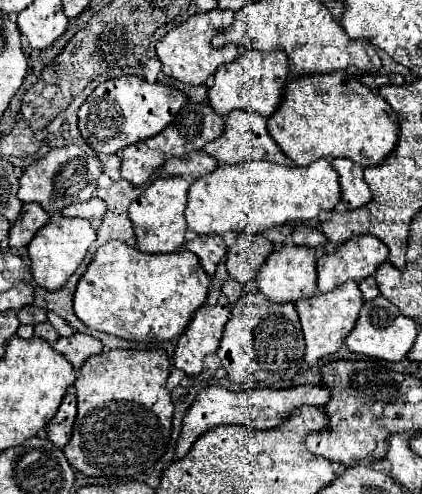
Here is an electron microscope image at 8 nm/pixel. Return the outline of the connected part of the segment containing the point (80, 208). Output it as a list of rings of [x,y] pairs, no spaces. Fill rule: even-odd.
[[[91,199],[87,203],[71,203],[61,211],[65,217],[81,217],[81,219],[93,219],[99,221],[107,213],[107,205],[103,199]]]

